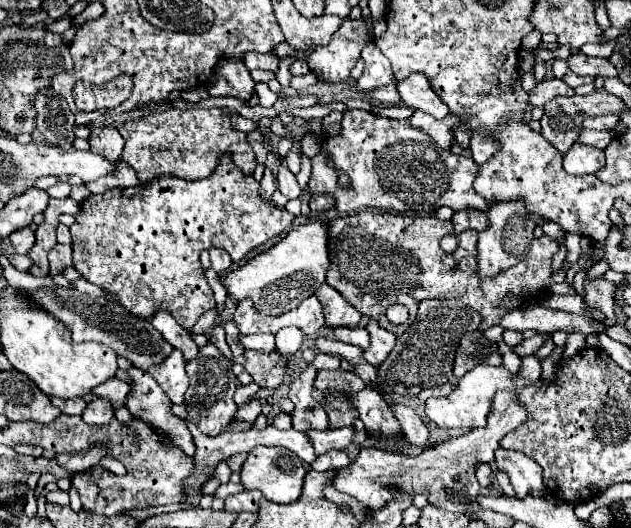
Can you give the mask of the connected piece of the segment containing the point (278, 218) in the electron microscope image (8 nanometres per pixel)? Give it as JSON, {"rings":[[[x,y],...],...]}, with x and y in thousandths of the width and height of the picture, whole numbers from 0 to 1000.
{"rings":[[[353,295],[338,333],[325,341],[293,345],[277,333],[252,333],[236,345],[230,364],[214,367],[204,379],[192,371],[189,356],[135,375],[119,409],[119,424],[109,428],[116,508],[138,534],[179,557],[208,595],[239,606],[249,587],[265,587],[293,625],[300,625],[322,591],[341,583],[338,549],[325,530],[315,477],[344,466],[360,473],[369,496],[379,496],[395,473],[439,451],[464,420],[464,413],[468,409],[458,402],[420,386],[410,375],[410,345],[404,345],[401,333],[388,333],[372,318],[372,311],[366,311],[366,299]]]}

